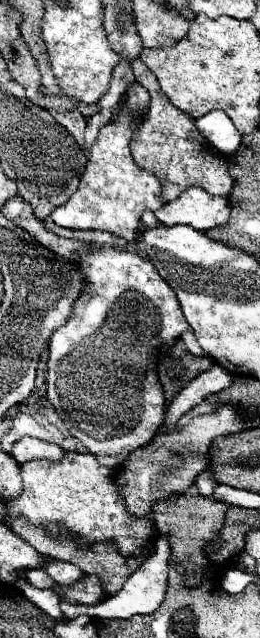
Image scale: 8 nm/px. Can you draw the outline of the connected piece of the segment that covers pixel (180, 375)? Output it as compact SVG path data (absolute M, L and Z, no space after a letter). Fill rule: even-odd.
M176 340L174 346L164 346L158 360L158 376L164 386L166 402L170 404L174 396L186 388L198 374L210 370L212 360L208 356L194 356L186 350L182 340Z

